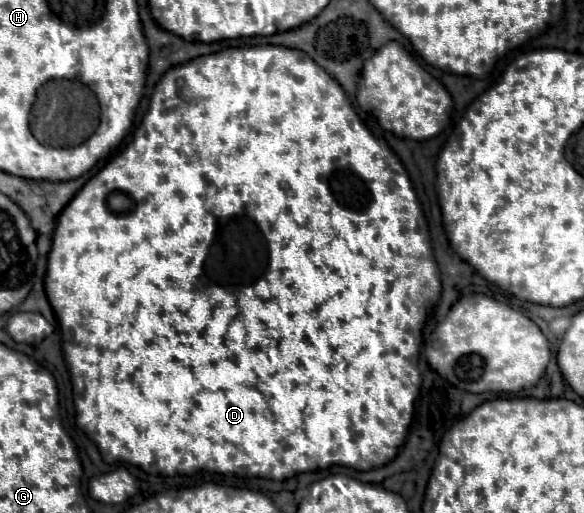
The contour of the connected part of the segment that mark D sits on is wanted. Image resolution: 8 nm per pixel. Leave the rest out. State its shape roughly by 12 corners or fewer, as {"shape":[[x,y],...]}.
{"shape":[[305,52],[173,66],[45,292],[107,464],[405,442],[441,294]]}

